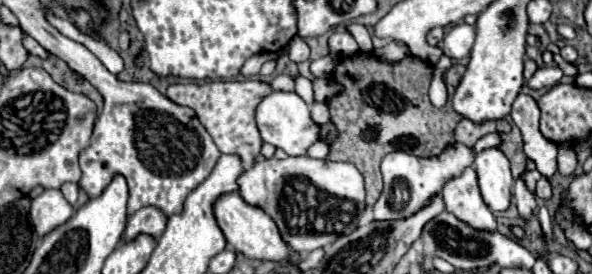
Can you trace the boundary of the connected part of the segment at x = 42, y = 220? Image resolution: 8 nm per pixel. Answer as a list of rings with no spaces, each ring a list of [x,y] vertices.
[[[46,189],[38,197],[32,199],[30,207],[30,223],[38,237],[46,237],[46,233],[54,231],[58,225],[64,225],[72,217],[74,209],[62,197],[58,189]]]

